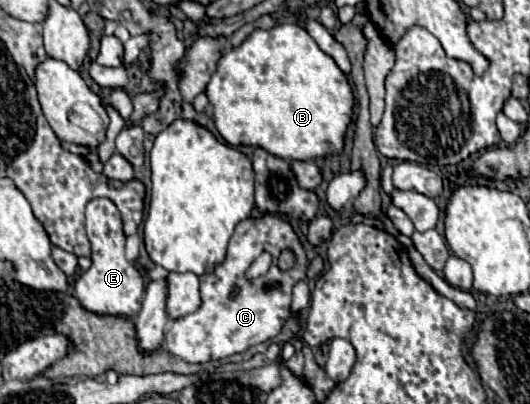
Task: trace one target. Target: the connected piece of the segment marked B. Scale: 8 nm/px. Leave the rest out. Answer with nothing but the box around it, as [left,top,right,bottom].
[205,23,355,161]

